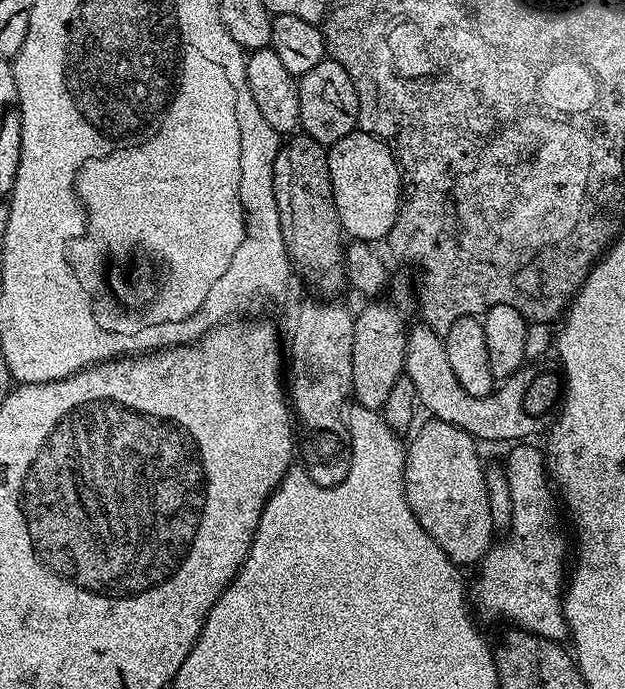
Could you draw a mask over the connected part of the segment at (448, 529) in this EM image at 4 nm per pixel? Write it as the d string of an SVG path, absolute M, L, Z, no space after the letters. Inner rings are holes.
M430 418L426 420L406 448L404 461L404 492L414 510L416 520L426 530L442 551L458 566L479 563L494 540L490 506L485 482L485 467L476 452L475 437L452 423Z

